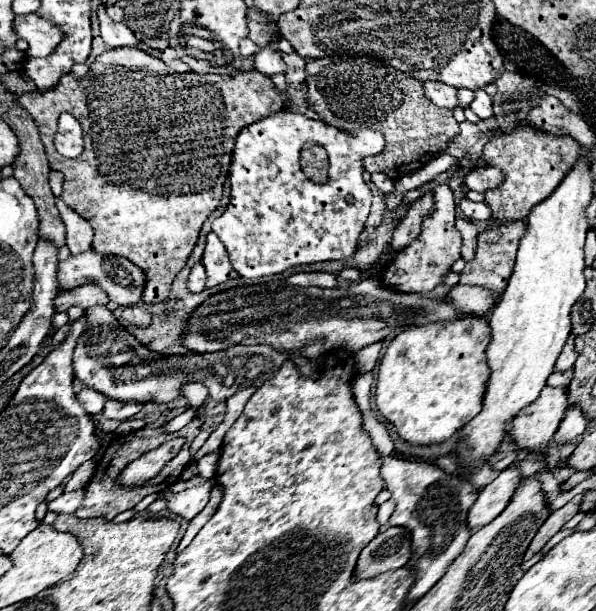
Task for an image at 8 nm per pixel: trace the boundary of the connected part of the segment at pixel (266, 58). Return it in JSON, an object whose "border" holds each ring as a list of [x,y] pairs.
{"border":[[[266,46],[256,52],[254,56],[254,68],[264,74],[264,76],[274,76],[274,74],[286,74],[286,64],[282,60],[282,54],[276,52],[272,46]]]}

